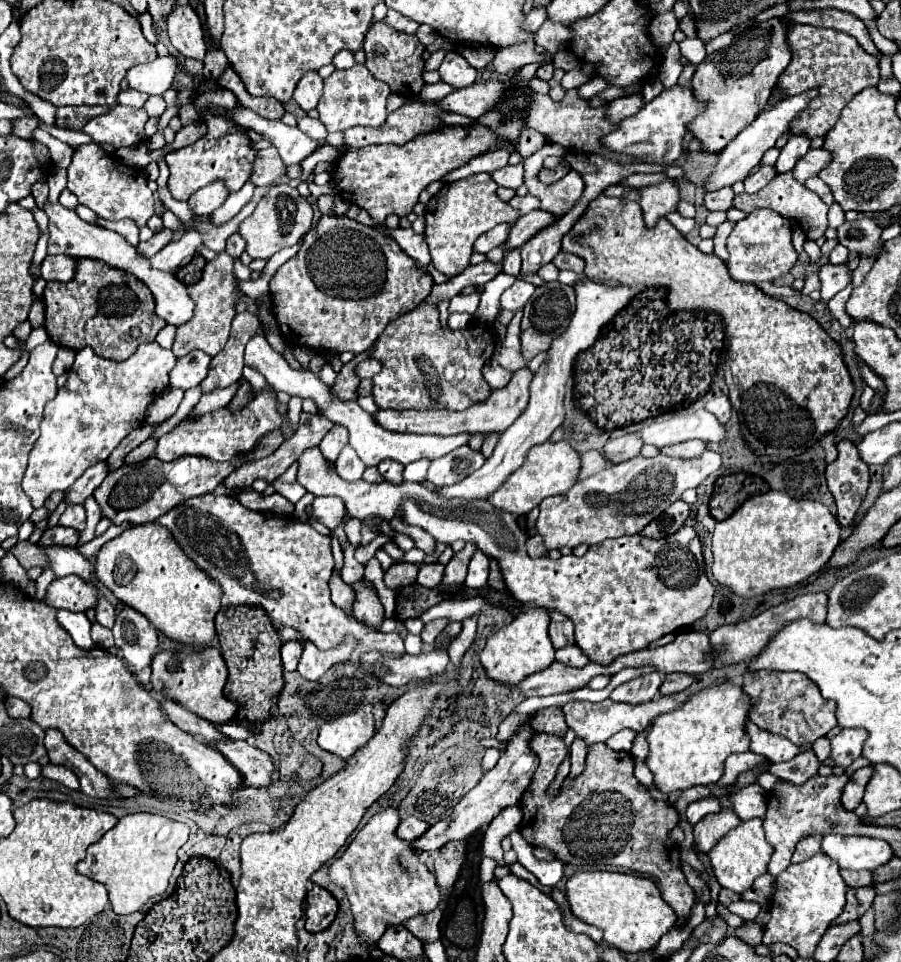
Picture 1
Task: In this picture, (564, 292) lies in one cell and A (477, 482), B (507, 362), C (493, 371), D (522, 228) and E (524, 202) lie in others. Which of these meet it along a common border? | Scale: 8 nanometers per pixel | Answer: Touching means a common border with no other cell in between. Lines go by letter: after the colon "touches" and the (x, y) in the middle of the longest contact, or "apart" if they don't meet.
A: touches (570, 318)
B: touches (519, 337)
C: apart
D: apart
E: apart

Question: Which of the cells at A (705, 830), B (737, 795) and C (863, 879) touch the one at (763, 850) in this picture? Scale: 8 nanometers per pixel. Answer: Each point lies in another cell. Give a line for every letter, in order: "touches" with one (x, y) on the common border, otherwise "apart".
A: touches (725, 835)
B: touches (754, 817)
C: apart

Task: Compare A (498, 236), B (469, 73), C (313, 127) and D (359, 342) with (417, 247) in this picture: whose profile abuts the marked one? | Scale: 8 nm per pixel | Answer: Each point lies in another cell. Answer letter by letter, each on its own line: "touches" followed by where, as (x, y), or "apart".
A: apart
B: apart
C: apart
D: touches (406, 253)

